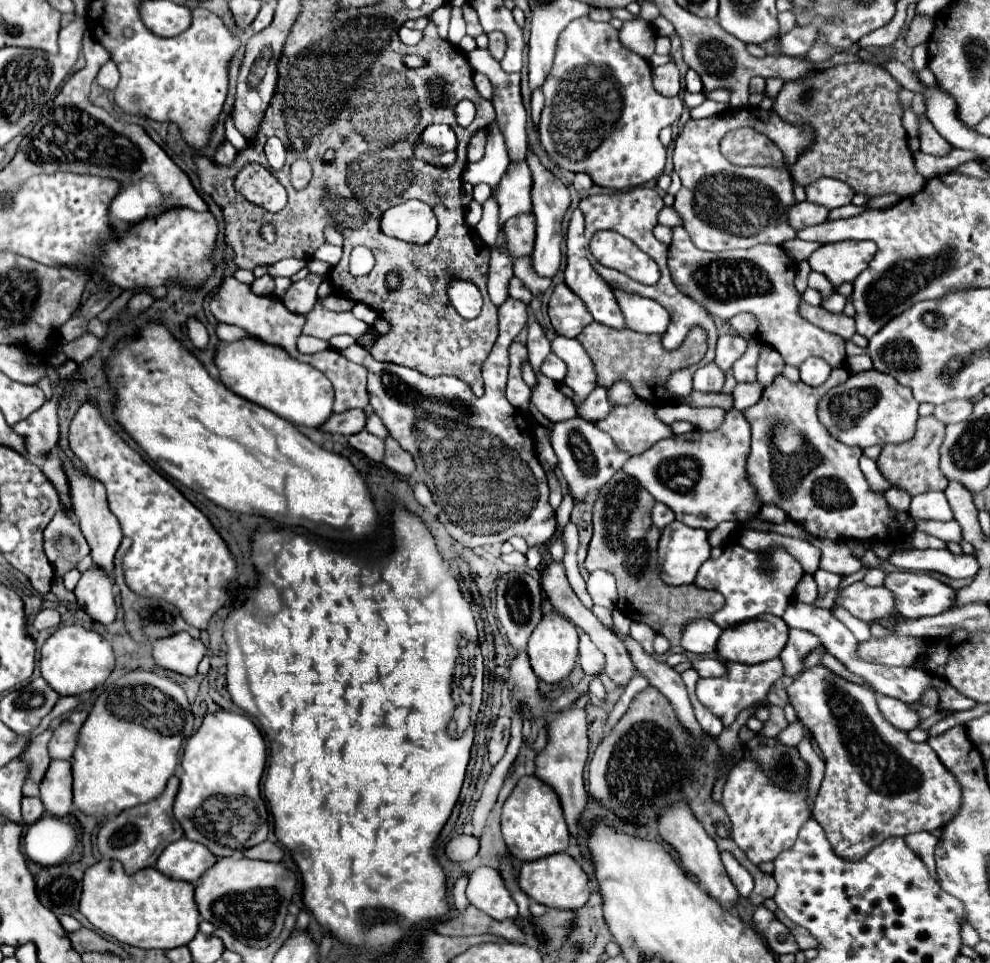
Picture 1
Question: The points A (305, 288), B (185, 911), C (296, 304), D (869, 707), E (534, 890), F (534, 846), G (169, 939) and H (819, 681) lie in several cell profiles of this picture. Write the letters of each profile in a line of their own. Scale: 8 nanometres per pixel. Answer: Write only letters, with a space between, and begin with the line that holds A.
A C
B G
D H
E
F

